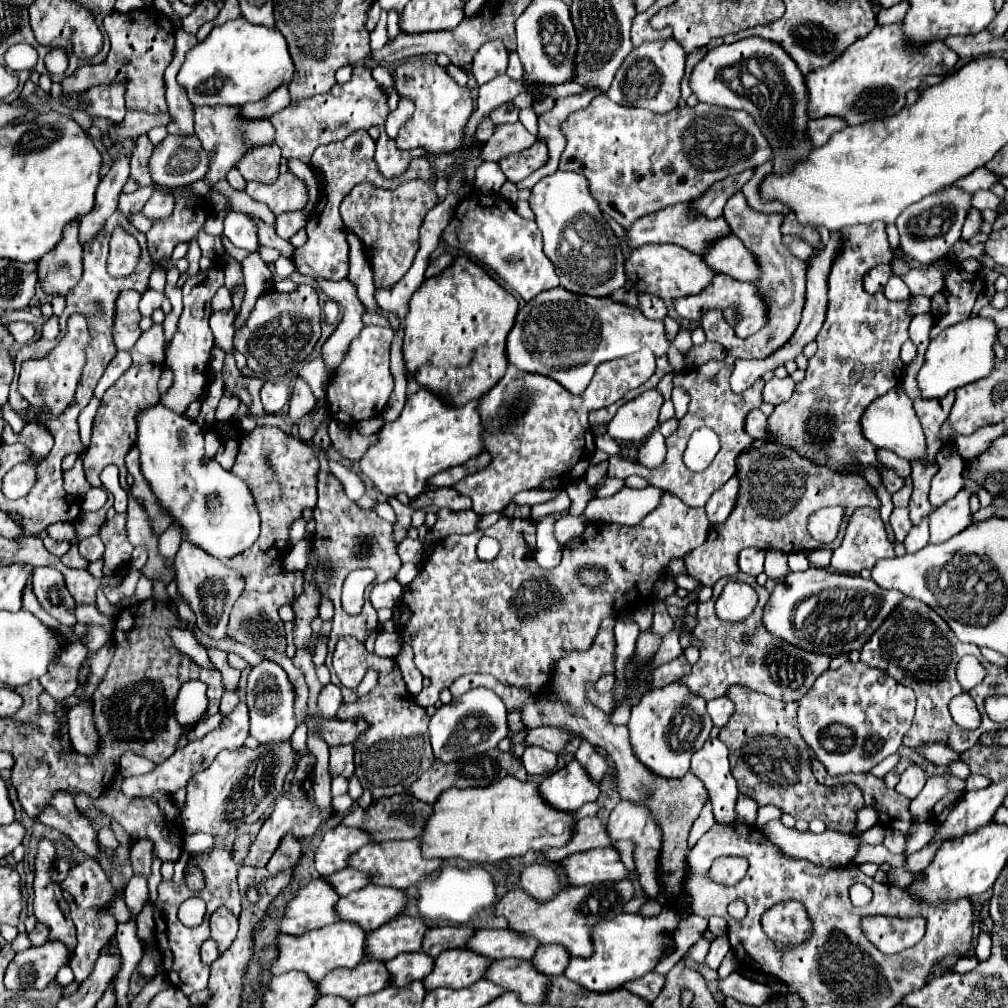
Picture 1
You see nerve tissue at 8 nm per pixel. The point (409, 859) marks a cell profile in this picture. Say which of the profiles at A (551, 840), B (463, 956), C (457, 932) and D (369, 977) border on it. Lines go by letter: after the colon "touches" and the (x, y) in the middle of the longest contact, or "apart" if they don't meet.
A: touches (426, 856)
B: apart
C: apart
D: apart

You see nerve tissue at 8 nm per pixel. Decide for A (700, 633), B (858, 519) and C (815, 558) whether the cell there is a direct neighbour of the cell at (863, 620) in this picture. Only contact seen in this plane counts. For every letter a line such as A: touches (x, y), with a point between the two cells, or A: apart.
A: touches (786, 640)
B: touches (842, 572)
C: touches (818, 566)

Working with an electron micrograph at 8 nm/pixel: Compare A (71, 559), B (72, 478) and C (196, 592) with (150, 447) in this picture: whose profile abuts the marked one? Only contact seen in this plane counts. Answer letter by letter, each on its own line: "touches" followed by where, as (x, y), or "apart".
A: apart
B: apart
C: touches (203, 549)

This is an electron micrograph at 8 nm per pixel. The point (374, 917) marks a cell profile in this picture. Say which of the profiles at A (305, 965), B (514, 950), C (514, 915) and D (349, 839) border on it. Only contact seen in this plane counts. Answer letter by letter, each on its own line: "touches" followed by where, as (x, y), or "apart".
A: touches (356, 923)
B: apart
C: apart
D: apart

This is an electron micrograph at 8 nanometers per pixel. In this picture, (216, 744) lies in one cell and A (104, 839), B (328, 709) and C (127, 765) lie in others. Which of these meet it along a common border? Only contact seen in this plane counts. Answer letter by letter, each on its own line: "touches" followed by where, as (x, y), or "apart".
A: apart
B: apart
C: touches (141, 774)

